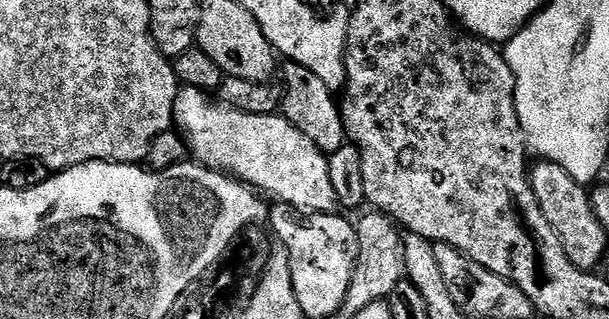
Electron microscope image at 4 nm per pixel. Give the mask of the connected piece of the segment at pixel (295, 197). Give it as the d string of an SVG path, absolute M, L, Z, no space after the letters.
M181 86L176 94L172 121L175 130L182 136L182 142L195 162L212 171L223 171L225 175L261 192L277 195L281 204L295 207L305 213L332 213L338 204L334 197L334 184L330 181L328 156L315 147L283 114L255 115L242 113L233 107L225 107L219 101L211 103L209 96L193 87Z

